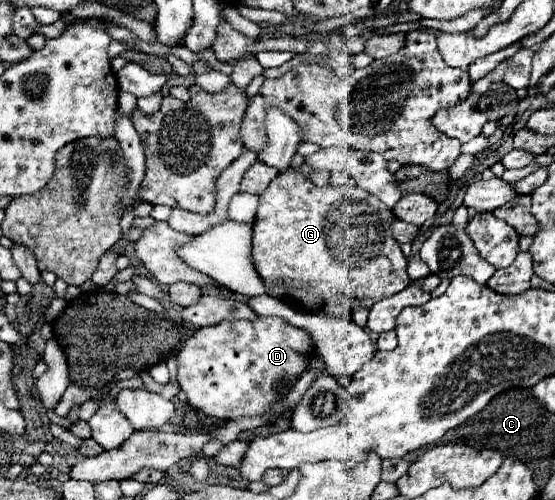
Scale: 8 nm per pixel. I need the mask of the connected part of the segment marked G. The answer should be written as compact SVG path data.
M290 167L286 173L278 175L258 199L258 215L252 237L256 271L260 273L268 295L290 301L308 313L352 319L352 313L360 305L372 307L376 301L408 287L408 261L400 251L400 243L390 235L392 219L392 211L388 211L382 201L368 191L360 187L346 189L332 185L322 189Z

